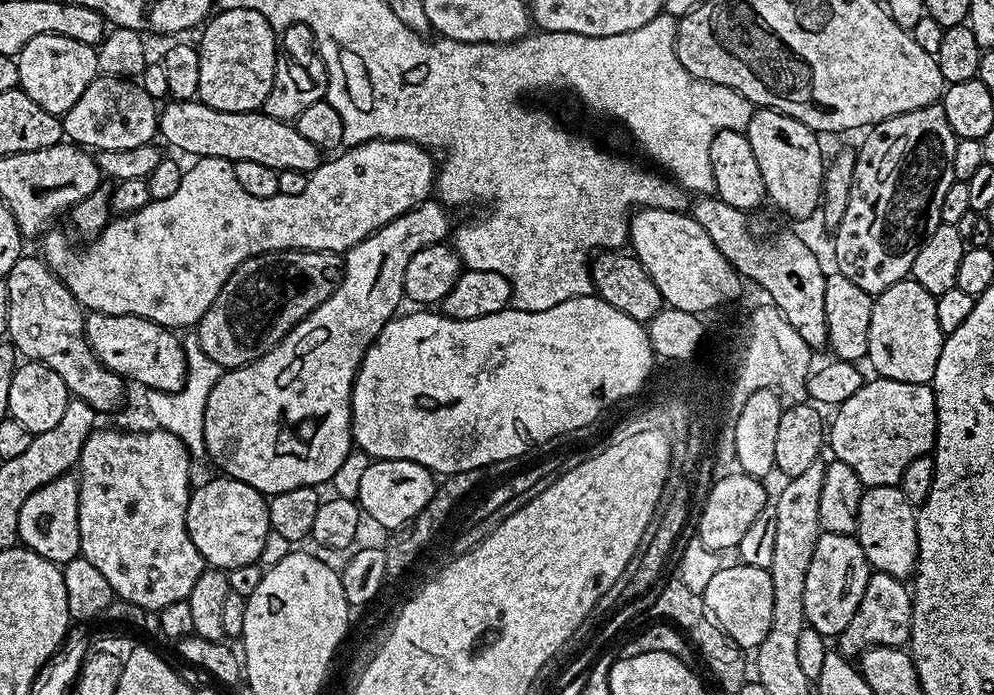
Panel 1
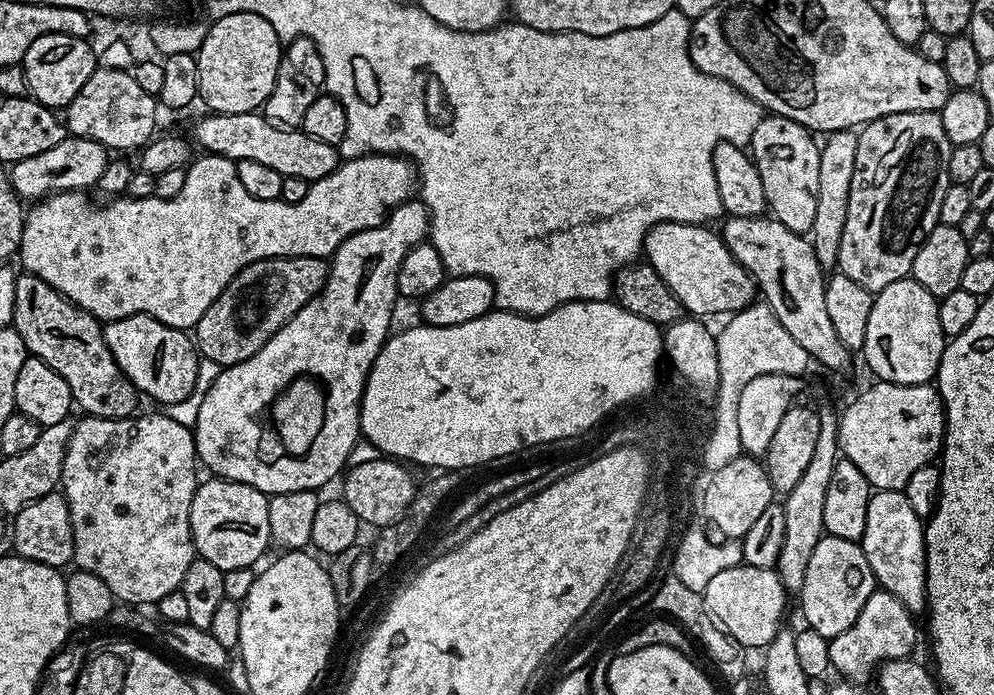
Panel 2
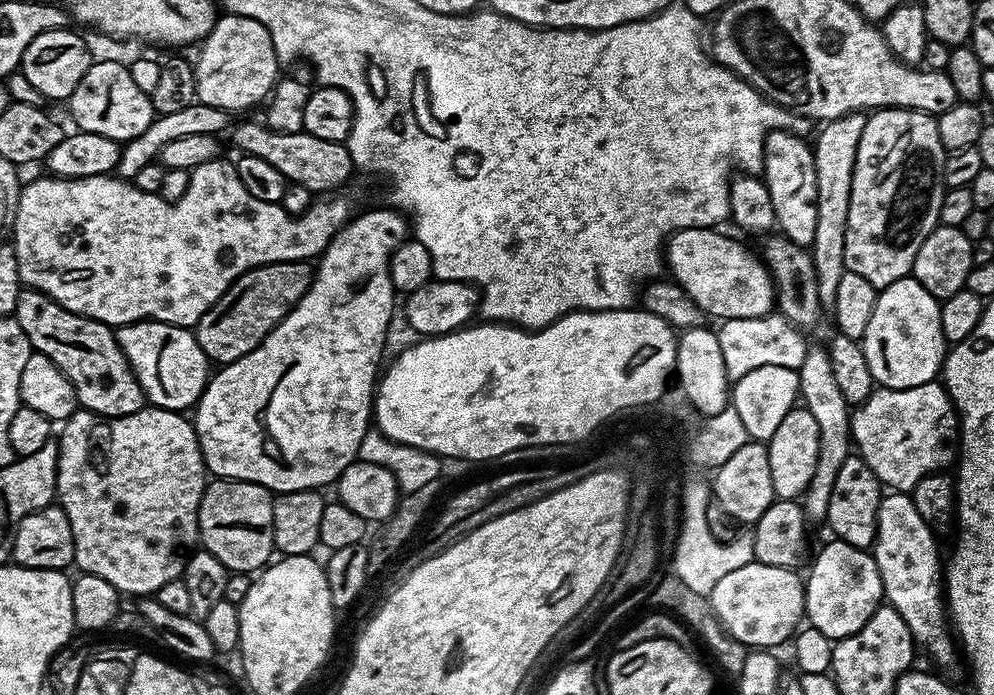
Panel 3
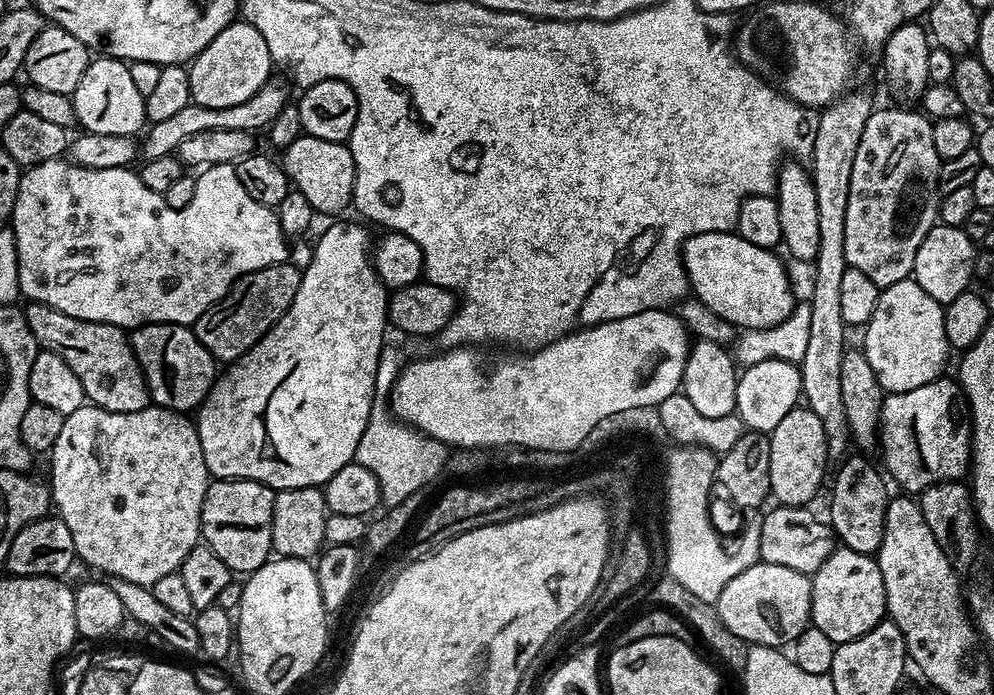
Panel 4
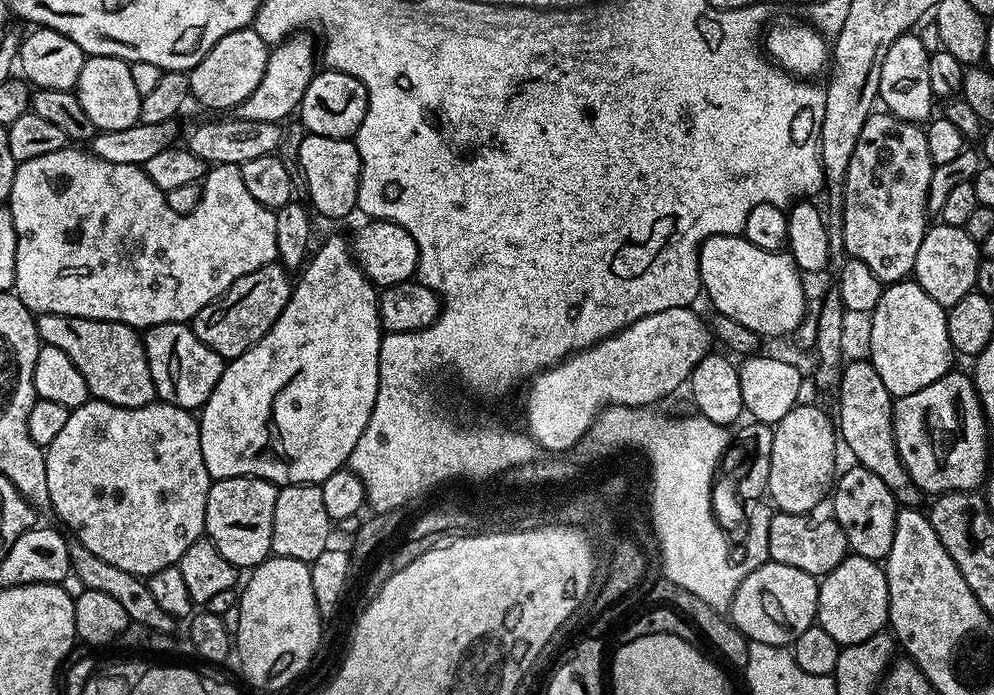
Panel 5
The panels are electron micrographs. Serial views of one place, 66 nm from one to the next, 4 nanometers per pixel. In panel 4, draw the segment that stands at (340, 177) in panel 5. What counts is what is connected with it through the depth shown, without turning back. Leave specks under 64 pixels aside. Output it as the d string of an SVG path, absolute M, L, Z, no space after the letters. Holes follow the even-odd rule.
M301 134L288 148L283 149L282 163L284 173L294 185L295 191L306 194L313 213L325 212L328 218L332 218L352 204L356 167L347 143L326 142L326 138Z

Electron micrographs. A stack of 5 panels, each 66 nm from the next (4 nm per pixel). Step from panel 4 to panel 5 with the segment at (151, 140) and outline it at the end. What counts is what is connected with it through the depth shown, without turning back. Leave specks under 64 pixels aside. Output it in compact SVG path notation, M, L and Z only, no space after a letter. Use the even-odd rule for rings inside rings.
M294 34L275 45L270 51L263 71L262 82L255 87L250 98L244 100L234 109L234 114L250 122L270 122L280 124L287 121L299 109L306 86L315 76L314 46L306 34Z

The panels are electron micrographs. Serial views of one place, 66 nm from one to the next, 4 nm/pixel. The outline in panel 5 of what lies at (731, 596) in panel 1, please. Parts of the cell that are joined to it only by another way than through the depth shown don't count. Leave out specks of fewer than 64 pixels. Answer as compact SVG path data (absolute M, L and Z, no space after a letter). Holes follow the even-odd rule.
M765 562L759 564L738 586L732 599L730 619L732 625L753 644L779 648L792 646L807 628L816 624L819 593L817 577L806 574L806 570Z

